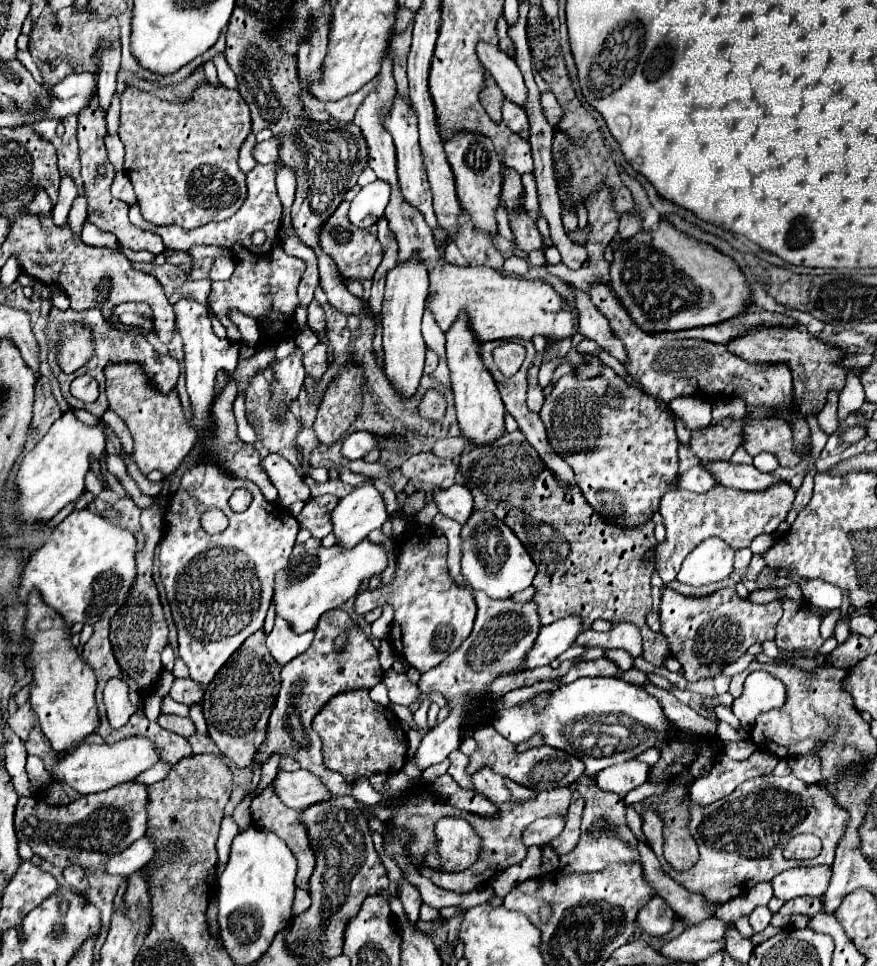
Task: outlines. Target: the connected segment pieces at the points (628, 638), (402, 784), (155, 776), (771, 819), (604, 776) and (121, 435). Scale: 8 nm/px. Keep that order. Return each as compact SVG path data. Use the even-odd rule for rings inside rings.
M612 622L612 630L608 632L582 632L576 644L586 644L594 648L624 648L632 654L632 658L638 658L642 654L640 628L632 622Z
M336 608L334 612L322 614L322 620L316 626L316 638L312 640L310 648L306 652L302 652L302 656L296 656L294 660L290 660L290 664L286 664L282 668L282 688L280 688L274 712L270 716L266 740L258 748L258 754L256 754L254 762L258 762L258 760L264 762L272 752L292 754L300 762L300 766L304 770L312 772L314 776L318 776L322 780L322 784L328 788L328 792L332 796L350 794L350 796L358 798L362 804L378 804L384 796L388 796L392 792L398 792L398 790L410 788L410 784L418 782L418 778L410 780L404 772L390 774L382 792L378 792L370 784L370 780L366 776L362 776L356 782L354 788L348 788L344 784L344 776L342 774L332 772L332 770L328 770L324 766L324 762L322 762L322 740L312 728L314 716L328 704L330 698L338 696L340 692L354 690L354 688L368 688L370 690L378 682L382 682L382 676L384 676L384 670L382 670L380 662L378 662L376 646L362 632L362 628L354 624L350 614L340 610L340 608ZM340 634L348 634L348 642L346 642L346 646L342 650L338 650L334 646L334 640ZM320 646L322 646L322 656L320 656Z
M159 762L152 768L142 772L142 774L137 776L133 782L151 785L164 779L168 775L171 768L172 767L168 763Z
M794 774L790 776L760 776L746 780L740 784L730 796L712 802L708 806L696 804L690 796L684 800L688 806L690 822L688 830L700 848L700 858L694 868L686 872L676 872L662 856L662 832L664 820L650 806L642 812L642 834L646 836L648 846L658 856L664 872L682 884L688 892L704 896L710 904L726 904L752 888L758 882L770 882L776 874L788 870L792 864L784 860L782 846L794 836L802 832L812 832L822 840L822 852L812 860L810 866L832 864L834 848L842 838L844 824L848 820L846 812L834 802L834 798L820 788L818 784L804 784Z
M628 760L622 764L612 764L598 772L598 786L608 792L626 796L636 786L650 780L650 766L640 760Z
M110 408L106 410L102 419L110 426L121 441L122 447L128 454L133 452L134 443L125 422Z

